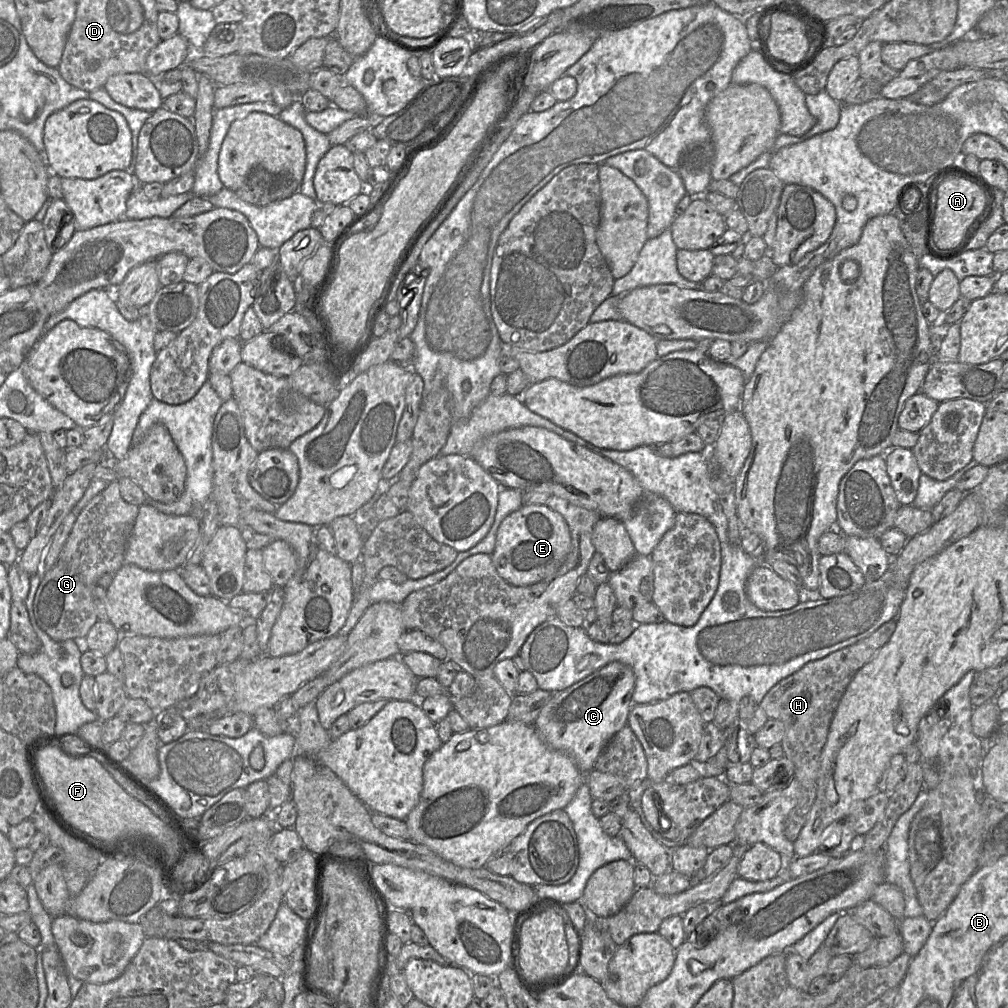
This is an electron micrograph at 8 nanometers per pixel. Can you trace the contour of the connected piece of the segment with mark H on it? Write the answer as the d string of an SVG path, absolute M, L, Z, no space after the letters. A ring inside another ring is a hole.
M896 618L884 623L865 639L835 651L822 659L806 663L773 686L760 706L769 718L781 721L785 733L781 741L785 757L794 764L794 779L800 783L800 801L784 822L785 837L794 842L805 825L816 798L820 757L837 706L855 674L889 641L896 629Z

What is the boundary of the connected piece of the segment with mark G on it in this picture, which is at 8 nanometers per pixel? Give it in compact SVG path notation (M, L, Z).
M112 481L103 491L93 497L77 516L57 561L44 574L33 601L33 612L37 625L54 641L85 637L90 628L98 621L92 590L101 576L107 573L114 575L124 564L127 541L138 512L139 506L128 503L122 498L119 482Z

